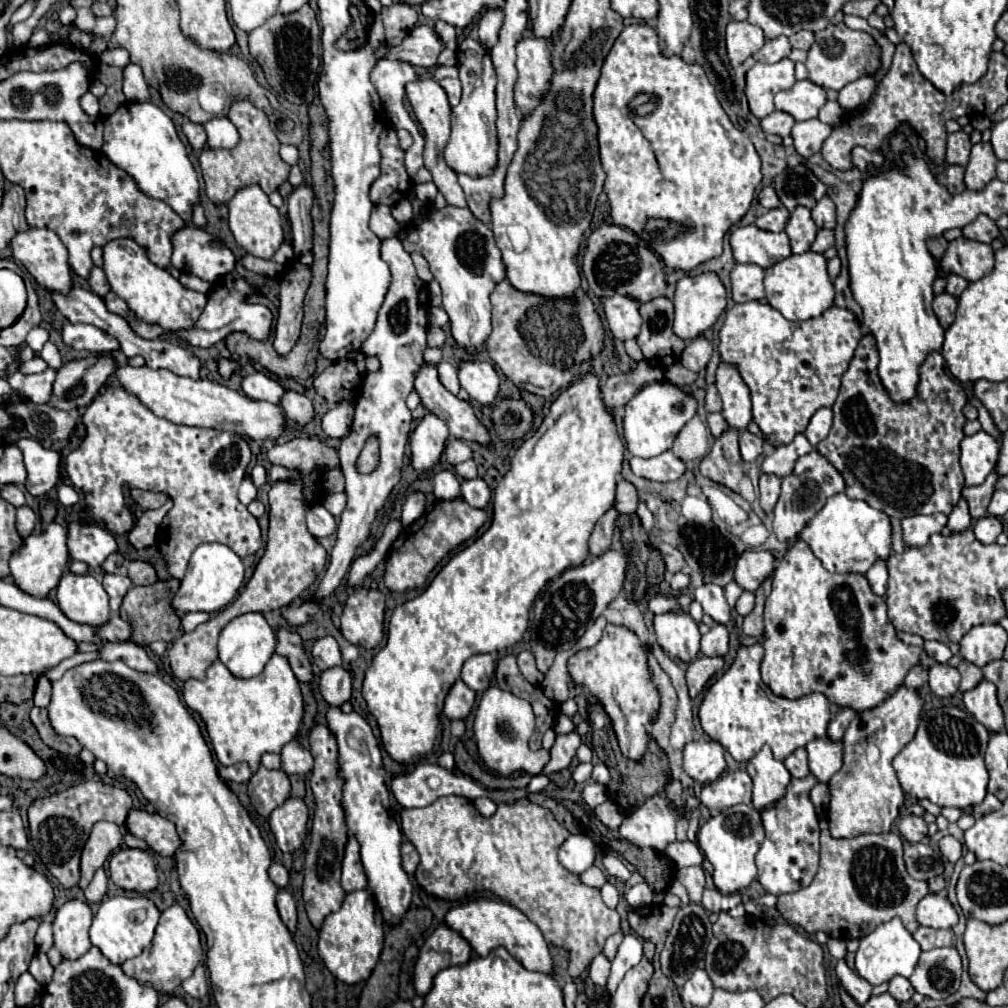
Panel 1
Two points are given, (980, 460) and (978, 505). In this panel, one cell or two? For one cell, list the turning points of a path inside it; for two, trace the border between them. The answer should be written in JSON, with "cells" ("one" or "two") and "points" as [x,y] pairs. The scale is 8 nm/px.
{"cells":"two","points":[[964,487],[978,486],[979,484],[982,484],[987,479],[987,476],[989,476],[989,474],[991,474],[991,472],[994,471]]}

